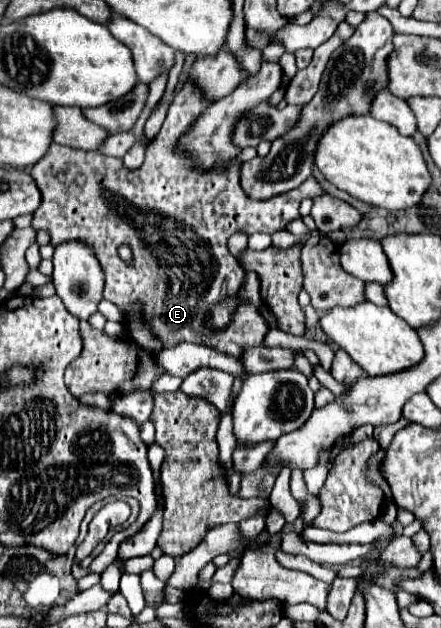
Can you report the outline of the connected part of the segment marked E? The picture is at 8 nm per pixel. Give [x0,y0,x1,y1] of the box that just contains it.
[31,82,323,358]

